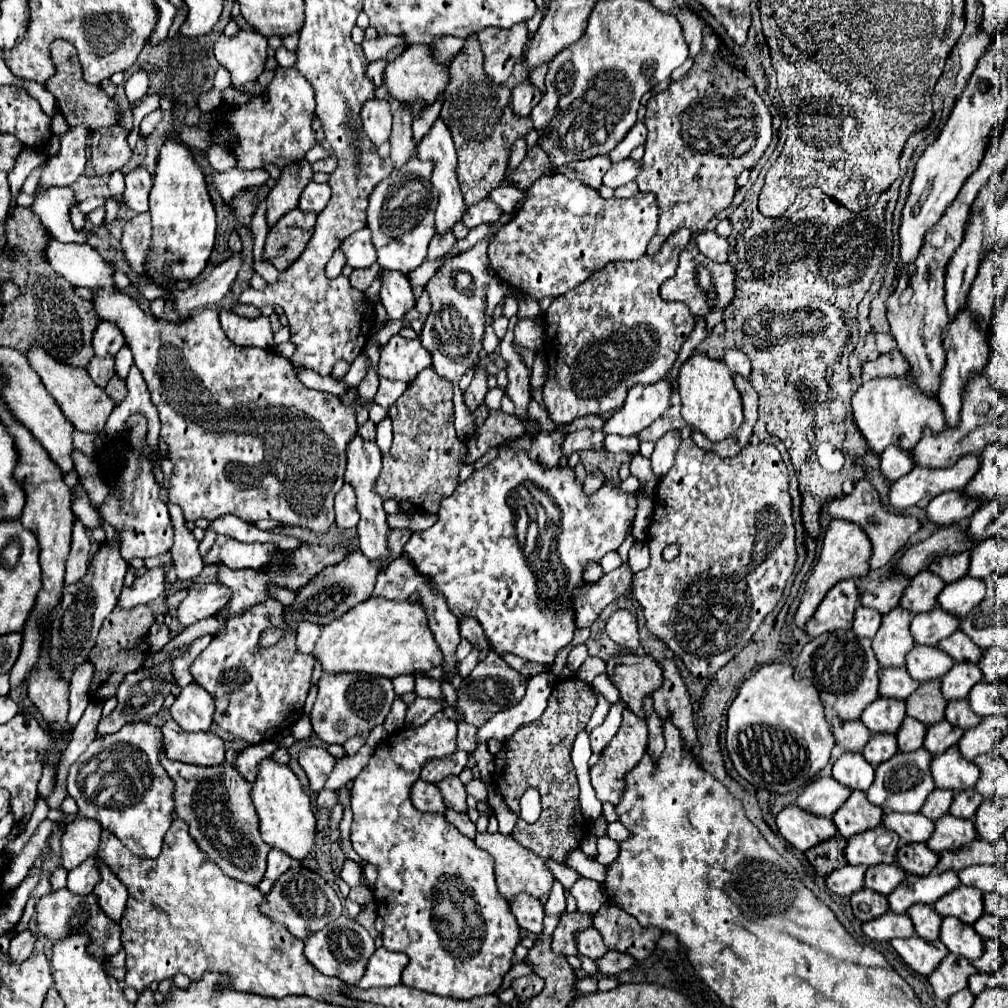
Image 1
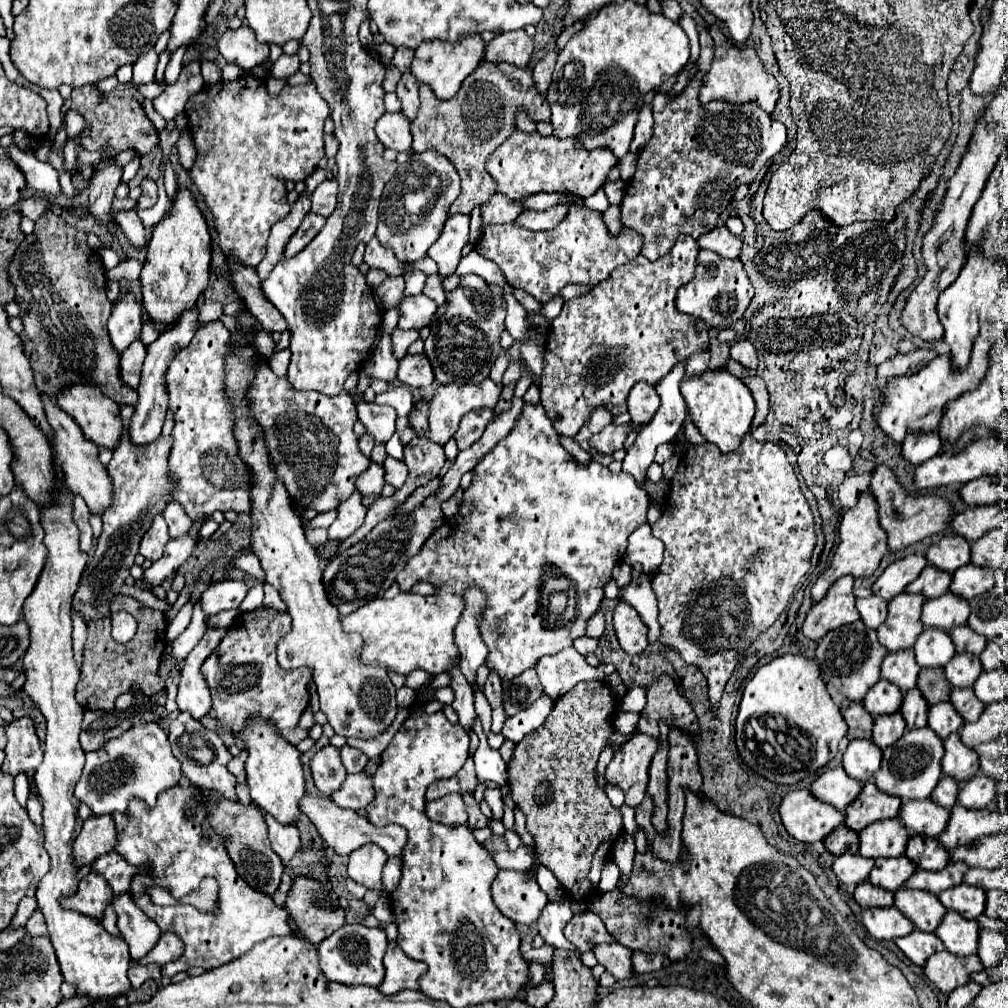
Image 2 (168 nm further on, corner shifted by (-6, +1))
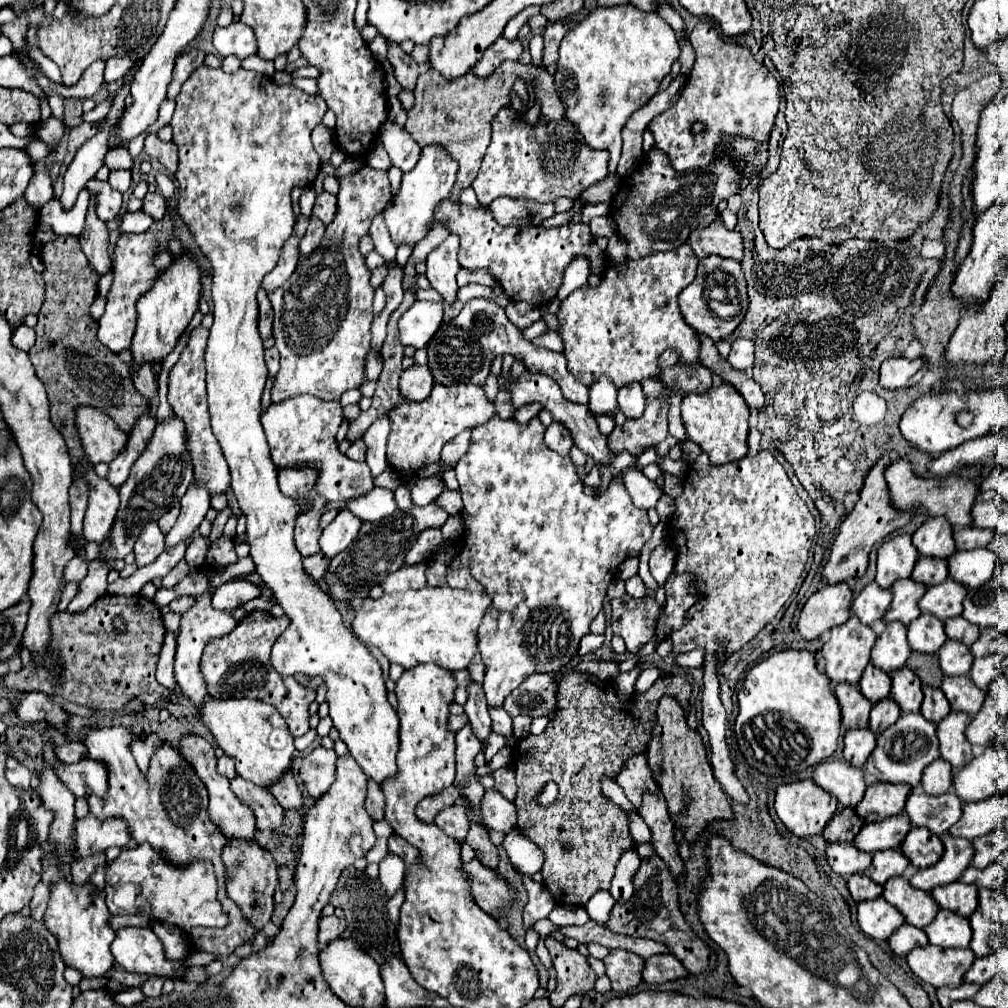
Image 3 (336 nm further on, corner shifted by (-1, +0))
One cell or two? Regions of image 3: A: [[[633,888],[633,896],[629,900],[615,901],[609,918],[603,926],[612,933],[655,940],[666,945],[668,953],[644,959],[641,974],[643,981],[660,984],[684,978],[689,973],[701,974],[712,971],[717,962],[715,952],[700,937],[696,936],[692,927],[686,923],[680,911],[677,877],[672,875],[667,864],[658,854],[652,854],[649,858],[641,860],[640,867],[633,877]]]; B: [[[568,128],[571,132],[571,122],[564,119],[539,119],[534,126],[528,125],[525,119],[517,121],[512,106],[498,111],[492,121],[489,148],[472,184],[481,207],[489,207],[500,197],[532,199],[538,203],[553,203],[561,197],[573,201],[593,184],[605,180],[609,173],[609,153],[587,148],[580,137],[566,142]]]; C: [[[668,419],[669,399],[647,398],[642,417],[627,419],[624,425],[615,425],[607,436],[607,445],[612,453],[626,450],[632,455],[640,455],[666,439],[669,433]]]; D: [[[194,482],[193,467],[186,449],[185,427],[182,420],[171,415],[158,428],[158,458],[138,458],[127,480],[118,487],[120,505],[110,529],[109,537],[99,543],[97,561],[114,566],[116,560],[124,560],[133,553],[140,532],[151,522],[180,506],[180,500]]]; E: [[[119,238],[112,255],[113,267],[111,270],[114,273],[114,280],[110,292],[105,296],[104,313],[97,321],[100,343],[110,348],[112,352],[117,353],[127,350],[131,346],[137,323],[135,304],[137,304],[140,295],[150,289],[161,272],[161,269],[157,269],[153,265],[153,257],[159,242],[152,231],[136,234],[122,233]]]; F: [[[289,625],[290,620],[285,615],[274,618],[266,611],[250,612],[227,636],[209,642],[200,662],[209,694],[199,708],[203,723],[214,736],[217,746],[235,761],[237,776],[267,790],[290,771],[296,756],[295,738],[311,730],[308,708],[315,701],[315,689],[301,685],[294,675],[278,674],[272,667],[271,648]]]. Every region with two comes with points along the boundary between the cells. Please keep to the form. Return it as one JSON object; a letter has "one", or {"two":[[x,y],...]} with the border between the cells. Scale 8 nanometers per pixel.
{"A":{"two":[[668,953],[679,962],[689,972]]},"B":"one","C":"one","D":"one","E":"one","F":{"two":[[209,696],[217,699],[250,697],[269,703],[285,721],[294,739]]}}

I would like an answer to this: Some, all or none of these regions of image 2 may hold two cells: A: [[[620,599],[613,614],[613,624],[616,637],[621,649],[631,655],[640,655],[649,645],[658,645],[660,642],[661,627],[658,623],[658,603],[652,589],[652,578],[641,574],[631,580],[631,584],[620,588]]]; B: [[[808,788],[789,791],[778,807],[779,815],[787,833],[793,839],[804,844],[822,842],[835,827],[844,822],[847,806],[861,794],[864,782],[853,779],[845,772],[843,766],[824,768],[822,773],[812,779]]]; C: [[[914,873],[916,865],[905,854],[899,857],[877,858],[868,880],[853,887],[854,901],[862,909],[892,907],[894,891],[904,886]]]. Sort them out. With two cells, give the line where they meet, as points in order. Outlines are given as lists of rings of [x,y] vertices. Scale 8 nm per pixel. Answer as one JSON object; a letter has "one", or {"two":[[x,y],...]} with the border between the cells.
{"A":{"two":[[620,599],[623,599],[638,614],[647,627],[648,643]]},"B":{"two":[[809,787],[815,796],[824,802],[832,804],[844,815]]},"C":{"two":[[868,880],[876,886],[882,886],[893,891]]}}

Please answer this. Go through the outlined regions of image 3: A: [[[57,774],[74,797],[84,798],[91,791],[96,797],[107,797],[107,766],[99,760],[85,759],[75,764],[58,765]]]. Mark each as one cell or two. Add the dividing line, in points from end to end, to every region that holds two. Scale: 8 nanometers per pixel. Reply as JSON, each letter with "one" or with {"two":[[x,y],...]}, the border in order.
{"A":"one"}

